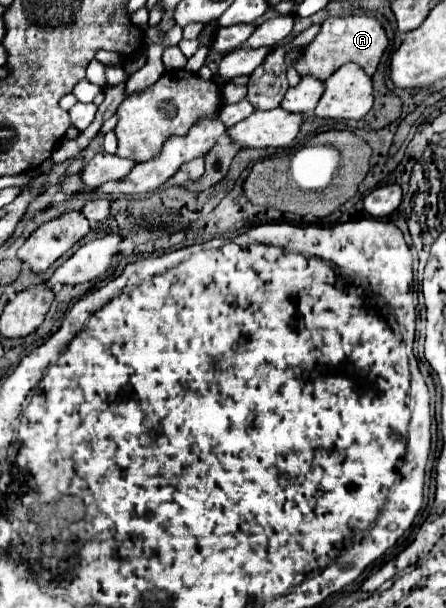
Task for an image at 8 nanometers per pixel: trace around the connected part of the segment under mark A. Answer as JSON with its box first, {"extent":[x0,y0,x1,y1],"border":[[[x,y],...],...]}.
{"extent":[294,16,388,80],"border":[[[338,16],[338,18],[326,18],[322,22],[322,28],[318,32],[318,36],[302,48],[302,56],[298,60],[294,60],[294,70],[306,78],[318,78],[318,80],[326,80],[334,70],[338,70],[342,64],[346,62],[356,62],[358,66],[362,66],[362,70],[372,76],[384,50],[388,46],[388,38],[384,28],[380,26],[380,22],[372,16]]]}

